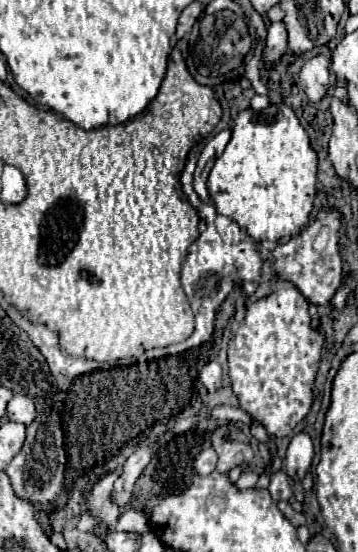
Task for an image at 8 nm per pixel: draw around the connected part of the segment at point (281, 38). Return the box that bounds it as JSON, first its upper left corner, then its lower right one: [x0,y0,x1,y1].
[263,22,287,66]

